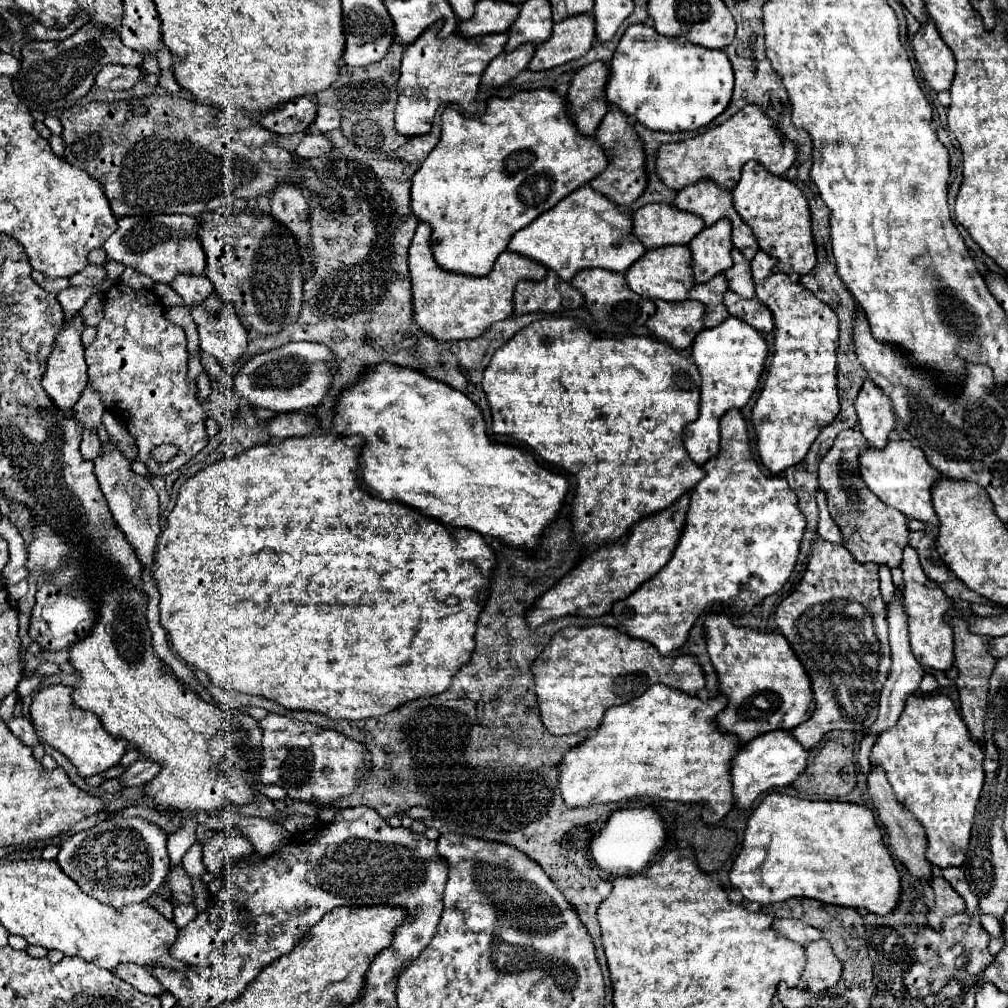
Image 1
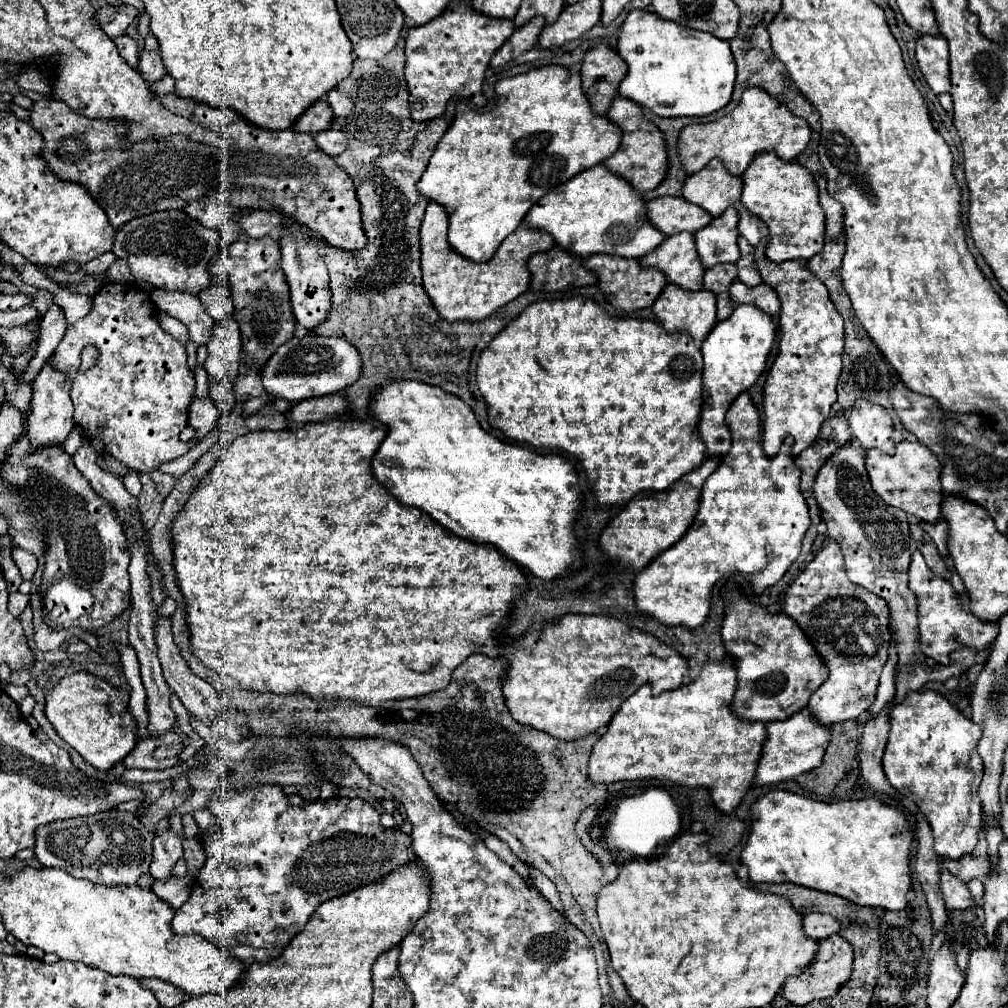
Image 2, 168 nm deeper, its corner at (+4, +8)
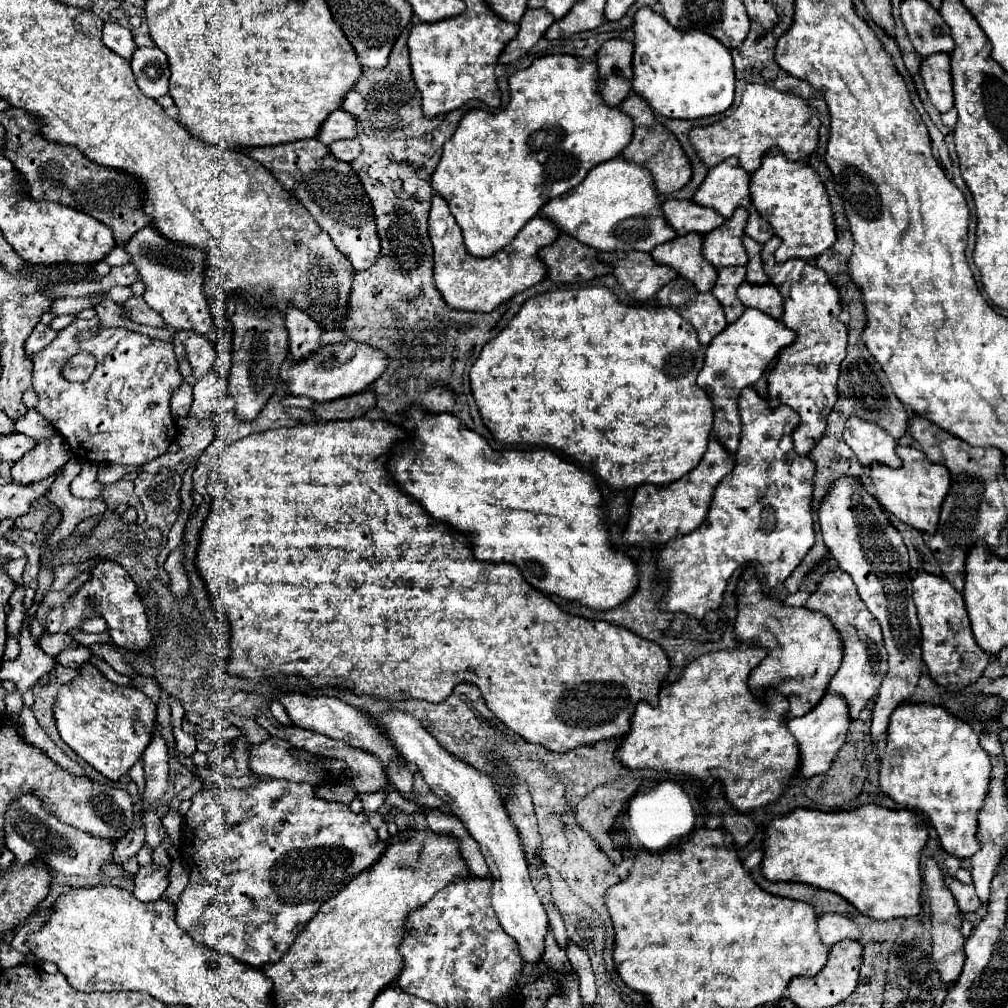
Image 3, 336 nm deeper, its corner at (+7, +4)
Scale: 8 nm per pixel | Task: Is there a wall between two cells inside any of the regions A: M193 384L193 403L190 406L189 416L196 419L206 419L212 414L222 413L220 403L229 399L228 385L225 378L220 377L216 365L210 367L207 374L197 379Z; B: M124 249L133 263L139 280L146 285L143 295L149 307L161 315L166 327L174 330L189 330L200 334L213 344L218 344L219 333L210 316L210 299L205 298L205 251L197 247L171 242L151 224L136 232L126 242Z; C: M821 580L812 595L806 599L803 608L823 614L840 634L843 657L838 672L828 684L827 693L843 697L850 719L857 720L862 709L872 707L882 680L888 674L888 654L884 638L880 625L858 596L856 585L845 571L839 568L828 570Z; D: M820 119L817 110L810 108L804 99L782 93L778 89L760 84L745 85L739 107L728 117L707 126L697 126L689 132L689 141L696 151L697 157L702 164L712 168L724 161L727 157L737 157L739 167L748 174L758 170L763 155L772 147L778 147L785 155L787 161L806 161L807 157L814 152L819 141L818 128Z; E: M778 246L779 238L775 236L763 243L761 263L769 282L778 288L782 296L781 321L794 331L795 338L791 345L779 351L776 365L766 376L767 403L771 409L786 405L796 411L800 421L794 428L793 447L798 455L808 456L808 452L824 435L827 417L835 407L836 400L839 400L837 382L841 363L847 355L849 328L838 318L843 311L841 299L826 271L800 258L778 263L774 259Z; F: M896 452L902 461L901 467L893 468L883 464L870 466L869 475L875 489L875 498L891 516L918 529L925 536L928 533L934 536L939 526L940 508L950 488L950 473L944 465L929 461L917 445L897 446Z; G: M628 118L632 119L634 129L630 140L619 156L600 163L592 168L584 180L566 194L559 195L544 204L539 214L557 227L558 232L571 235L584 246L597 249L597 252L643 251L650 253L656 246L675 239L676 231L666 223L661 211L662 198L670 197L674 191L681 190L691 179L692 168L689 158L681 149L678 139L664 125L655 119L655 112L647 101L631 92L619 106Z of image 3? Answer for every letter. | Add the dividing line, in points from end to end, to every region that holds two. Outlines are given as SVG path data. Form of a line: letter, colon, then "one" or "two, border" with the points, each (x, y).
A: one
B: one
C: one
D: one
E: one
F: one
G: two, border (618, 156), (644, 168), (652, 176), (653, 186), (660, 197)

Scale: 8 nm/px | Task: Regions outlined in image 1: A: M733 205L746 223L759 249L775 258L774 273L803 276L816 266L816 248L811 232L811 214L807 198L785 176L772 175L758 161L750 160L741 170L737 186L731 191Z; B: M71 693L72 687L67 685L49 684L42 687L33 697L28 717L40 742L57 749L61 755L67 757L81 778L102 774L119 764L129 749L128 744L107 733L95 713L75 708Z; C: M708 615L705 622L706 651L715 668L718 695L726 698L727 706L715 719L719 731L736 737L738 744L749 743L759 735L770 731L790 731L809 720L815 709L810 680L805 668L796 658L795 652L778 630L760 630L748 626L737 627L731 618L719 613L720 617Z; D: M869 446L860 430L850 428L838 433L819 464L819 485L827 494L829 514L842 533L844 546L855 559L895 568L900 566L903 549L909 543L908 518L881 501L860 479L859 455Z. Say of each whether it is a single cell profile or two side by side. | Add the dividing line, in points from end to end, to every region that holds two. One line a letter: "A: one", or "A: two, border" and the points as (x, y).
A: one
B: one
C: one
D: one

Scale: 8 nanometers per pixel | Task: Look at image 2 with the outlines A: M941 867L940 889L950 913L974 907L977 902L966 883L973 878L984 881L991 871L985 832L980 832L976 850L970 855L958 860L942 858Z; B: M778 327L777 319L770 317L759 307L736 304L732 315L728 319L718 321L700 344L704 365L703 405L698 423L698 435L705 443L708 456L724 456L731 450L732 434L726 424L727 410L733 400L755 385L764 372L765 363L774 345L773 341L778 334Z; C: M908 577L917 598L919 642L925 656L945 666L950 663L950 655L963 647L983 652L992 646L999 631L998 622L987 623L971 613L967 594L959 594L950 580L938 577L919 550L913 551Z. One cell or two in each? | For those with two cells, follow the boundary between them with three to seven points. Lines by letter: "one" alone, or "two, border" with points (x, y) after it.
A: two, border (942, 870), (949, 870), (965, 884)
B: one
C: one

